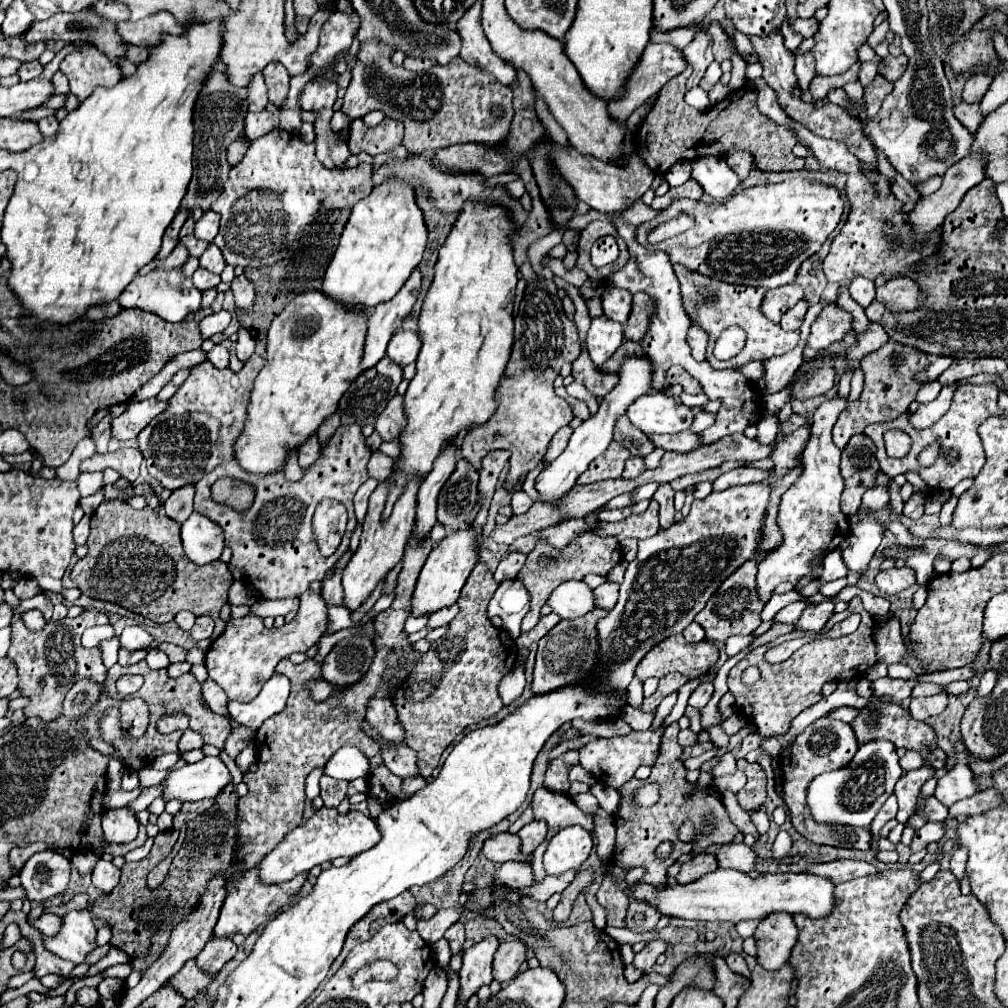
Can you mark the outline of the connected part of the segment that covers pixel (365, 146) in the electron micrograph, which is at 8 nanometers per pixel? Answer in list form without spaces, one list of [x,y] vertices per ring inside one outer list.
[[[361,118],[353,120],[349,126],[349,148],[353,154],[369,152],[371,156],[391,152],[403,142],[403,122],[385,118],[381,124],[367,128]]]

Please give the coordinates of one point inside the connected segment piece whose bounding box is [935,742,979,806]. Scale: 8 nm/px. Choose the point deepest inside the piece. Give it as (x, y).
(960, 783)

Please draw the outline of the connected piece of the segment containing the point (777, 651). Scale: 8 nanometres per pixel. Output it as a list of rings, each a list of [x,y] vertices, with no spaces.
[[[806,635],[805,637],[795,638],[795,640],[791,640],[791,642],[783,642],[783,644],[779,644],[779,646],[773,646],[771,650],[765,652],[765,660],[767,660],[769,664],[781,664],[781,662],[785,662],[797,648],[801,648],[805,642],[811,642],[813,639],[814,637],[812,635]]]

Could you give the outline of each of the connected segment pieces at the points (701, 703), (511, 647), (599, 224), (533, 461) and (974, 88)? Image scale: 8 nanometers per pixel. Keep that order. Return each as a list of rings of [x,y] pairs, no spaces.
[[[703,682],[703,684],[699,684],[697,690],[691,692],[689,704],[695,706],[695,708],[705,708],[709,698],[711,698],[711,694],[713,694],[713,682]]]
[[[477,562],[459,596],[459,614],[449,622],[449,632],[435,640],[423,662],[409,674],[407,684],[395,692],[399,722],[407,732],[407,746],[417,752],[417,766],[423,778],[437,768],[445,748],[467,728],[483,718],[497,714],[503,702],[497,694],[499,680],[511,670],[519,648],[513,638],[495,628],[487,618],[487,604],[497,590],[493,574]]]
[[[595,220],[591,222],[585,230],[581,230],[579,234],[579,246],[577,246],[577,252],[579,252],[579,260],[577,260],[577,268],[585,270],[587,276],[599,276],[601,280],[607,280],[607,276],[611,276],[613,272],[617,272],[619,268],[623,268],[629,260],[629,250],[625,246],[625,240],[619,238],[619,258],[613,262],[613,264],[607,264],[603,268],[595,268],[591,264],[591,258],[589,258],[589,250],[593,246],[593,242],[605,234],[617,234],[617,228],[611,224],[611,222],[603,222],[603,220]]]
[[[539,276],[535,282],[527,284],[525,298],[515,316],[515,344],[495,394],[499,406],[485,424],[473,426],[461,444],[463,458],[467,458],[475,468],[491,448],[511,452],[509,476],[505,480],[509,494],[515,494],[521,476],[529,474],[529,470],[543,460],[553,434],[573,420],[571,406],[553,392],[553,380],[559,376],[561,366],[565,362],[575,362],[579,354],[581,346],[577,326],[567,318],[555,282]]]
[[[973,74],[969,76],[969,80],[965,82],[963,88],[963,102],[981,102],[981,98],[985,96],[989,84],[991,84],[991,76],[989,74]]]

